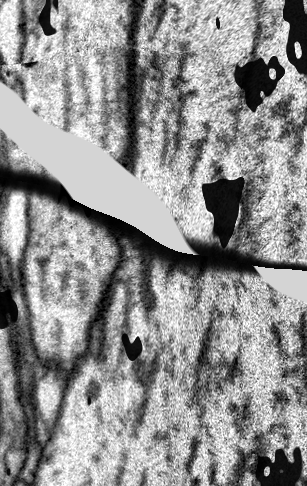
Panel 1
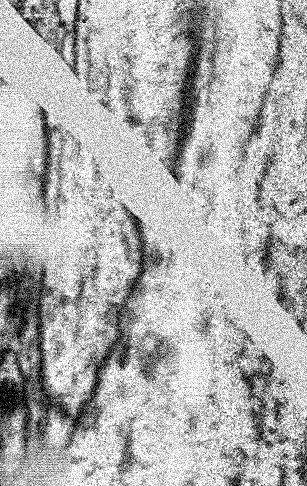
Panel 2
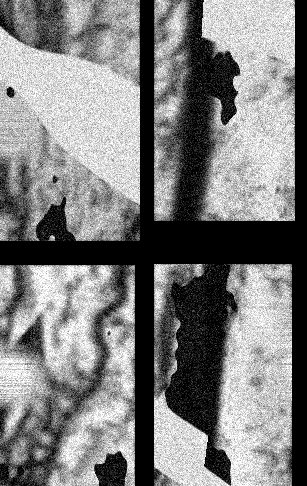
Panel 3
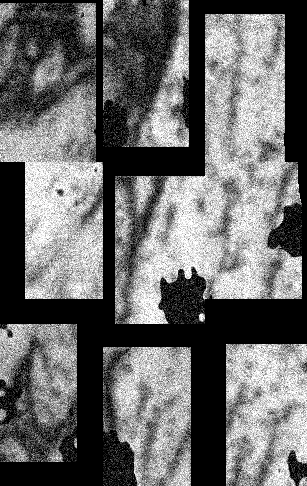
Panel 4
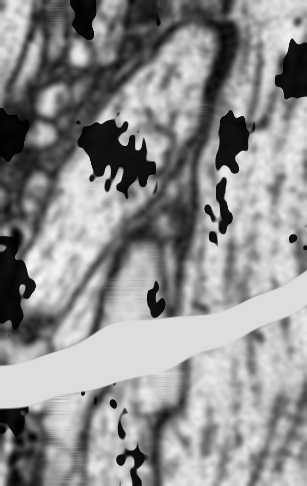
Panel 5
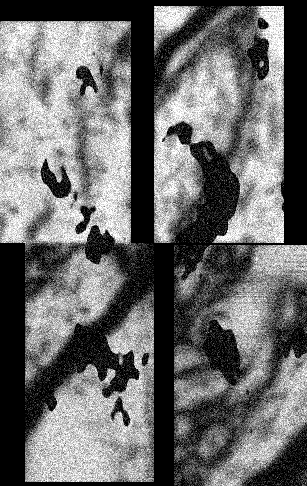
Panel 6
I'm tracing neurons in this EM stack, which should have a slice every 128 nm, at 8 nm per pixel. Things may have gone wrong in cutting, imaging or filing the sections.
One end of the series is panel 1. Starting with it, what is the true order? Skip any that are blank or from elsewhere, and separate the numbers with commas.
1, 2, 3, 4, 5, 6

